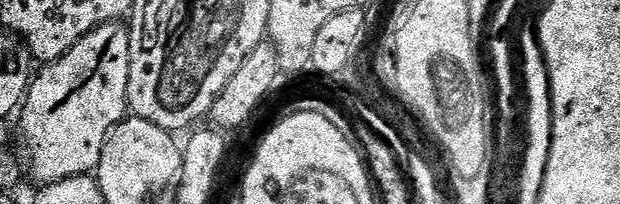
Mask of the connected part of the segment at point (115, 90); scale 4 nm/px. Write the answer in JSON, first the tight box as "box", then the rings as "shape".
{"box":[18,22,129,186],"shape":[[[124,22],[98,26],[66,55],[53,64],[43,65],[33,75],[28,95],[18,112],[18,152],[26,165],[27,179],[29,176],[36,186],[47,186],[66,178],[95,173],[107,136],[129,111],[128,29],[129,25]]]}

